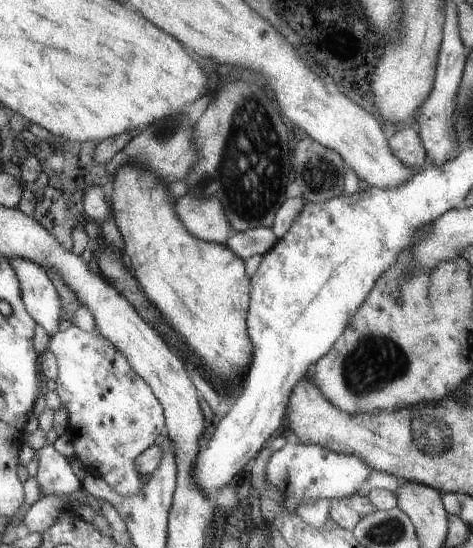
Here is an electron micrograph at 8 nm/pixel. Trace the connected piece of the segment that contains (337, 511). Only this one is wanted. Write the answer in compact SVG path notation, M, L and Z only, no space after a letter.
M358 493L343 498L330 500L329 507L330 524L354 531L360 519L366 518L375 509L375 504L371 502L368 496L362 496Z

